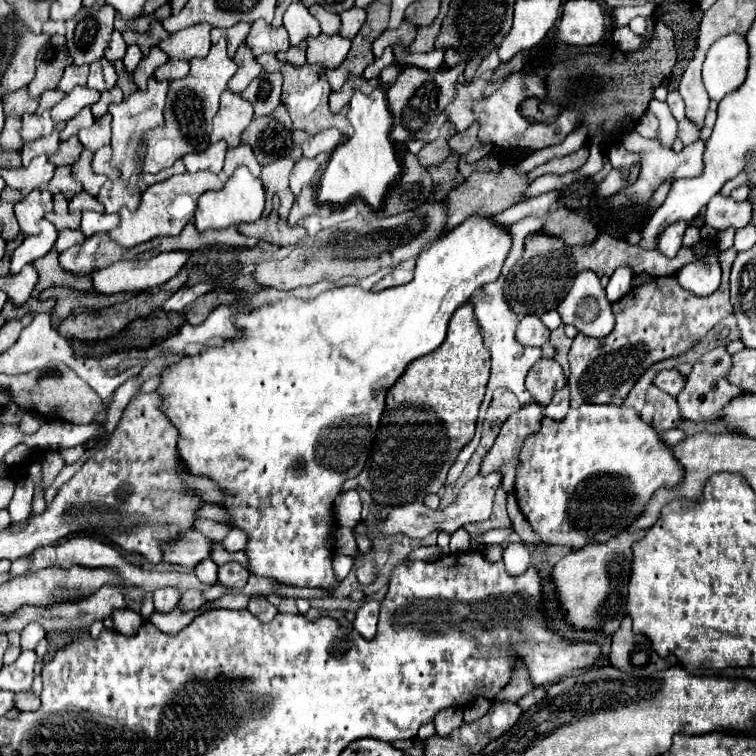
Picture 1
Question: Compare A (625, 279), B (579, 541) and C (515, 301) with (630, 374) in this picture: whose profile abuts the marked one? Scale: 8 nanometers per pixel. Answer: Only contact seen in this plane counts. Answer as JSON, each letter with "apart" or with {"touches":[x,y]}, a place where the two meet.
{"A":{"touches":[623,297]},"B":{"touches":[597,404]},"C":{"touches":[663,276]}}

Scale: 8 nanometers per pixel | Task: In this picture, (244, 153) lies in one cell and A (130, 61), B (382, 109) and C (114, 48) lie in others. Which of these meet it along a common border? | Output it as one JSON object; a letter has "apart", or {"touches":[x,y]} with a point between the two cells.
{"A":"apart","B":"apart","C":"apart"}

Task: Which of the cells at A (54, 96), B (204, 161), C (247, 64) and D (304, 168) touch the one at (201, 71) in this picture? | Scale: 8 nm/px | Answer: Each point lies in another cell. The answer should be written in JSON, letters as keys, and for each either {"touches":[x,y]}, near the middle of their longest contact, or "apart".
{"A":"apart","B":{"touches":[195,152]},"C":{"touches":[235,71]},"D":"apart"}

